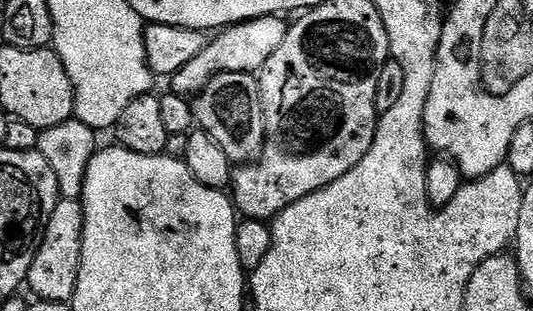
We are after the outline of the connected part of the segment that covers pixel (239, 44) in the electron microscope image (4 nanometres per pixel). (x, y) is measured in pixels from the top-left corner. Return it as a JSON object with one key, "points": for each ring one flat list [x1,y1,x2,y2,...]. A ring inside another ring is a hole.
{"points":[[282,16,258,17,252,21,243,21,240,25,228,25,222,31,216,32,208,40,205,51,190,63,185,63,181,71,177,71,169,79,170,92,178,97,194,98,208,83,222,73,258,74,269,63,273,51,285,43,289,25]]}

